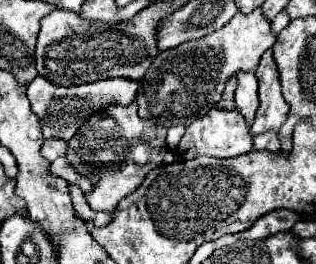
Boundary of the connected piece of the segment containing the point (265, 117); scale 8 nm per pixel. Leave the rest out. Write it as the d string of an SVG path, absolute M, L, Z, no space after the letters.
M268 49L262 55L260 65L256 69L256 77L260 83L260 89L258 89L260 107L256 111L256 121L250 127L250 131L252 131L252 135L258 135L258 133L268 131L268 129L278 131L280 125L286 121L288 103L282 95L278 67L276 67L276 61L272 57L272 49Z

